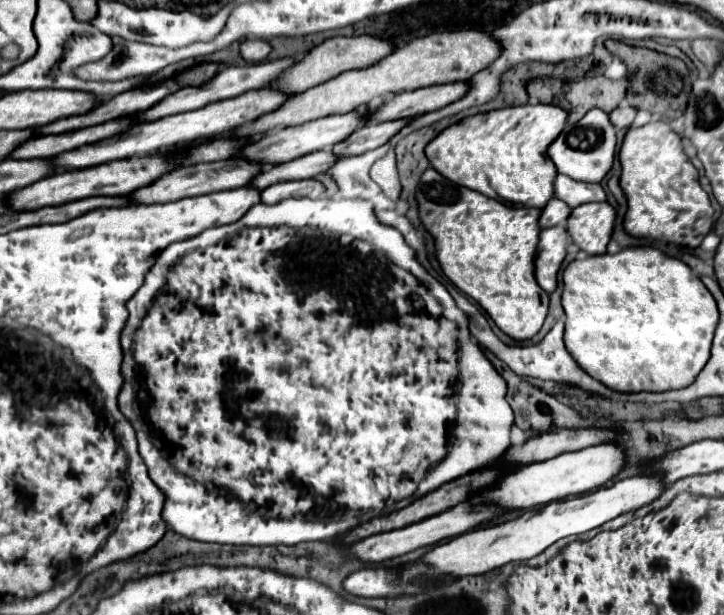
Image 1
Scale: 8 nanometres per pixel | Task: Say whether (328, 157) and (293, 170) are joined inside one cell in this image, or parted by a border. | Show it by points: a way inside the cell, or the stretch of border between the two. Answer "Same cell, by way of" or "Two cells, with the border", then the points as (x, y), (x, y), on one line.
Same cell, by way of (311, 161)

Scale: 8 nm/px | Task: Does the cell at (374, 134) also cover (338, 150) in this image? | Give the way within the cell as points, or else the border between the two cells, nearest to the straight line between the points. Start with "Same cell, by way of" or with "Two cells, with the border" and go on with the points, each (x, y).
Same cell, by way of (372, 133)

